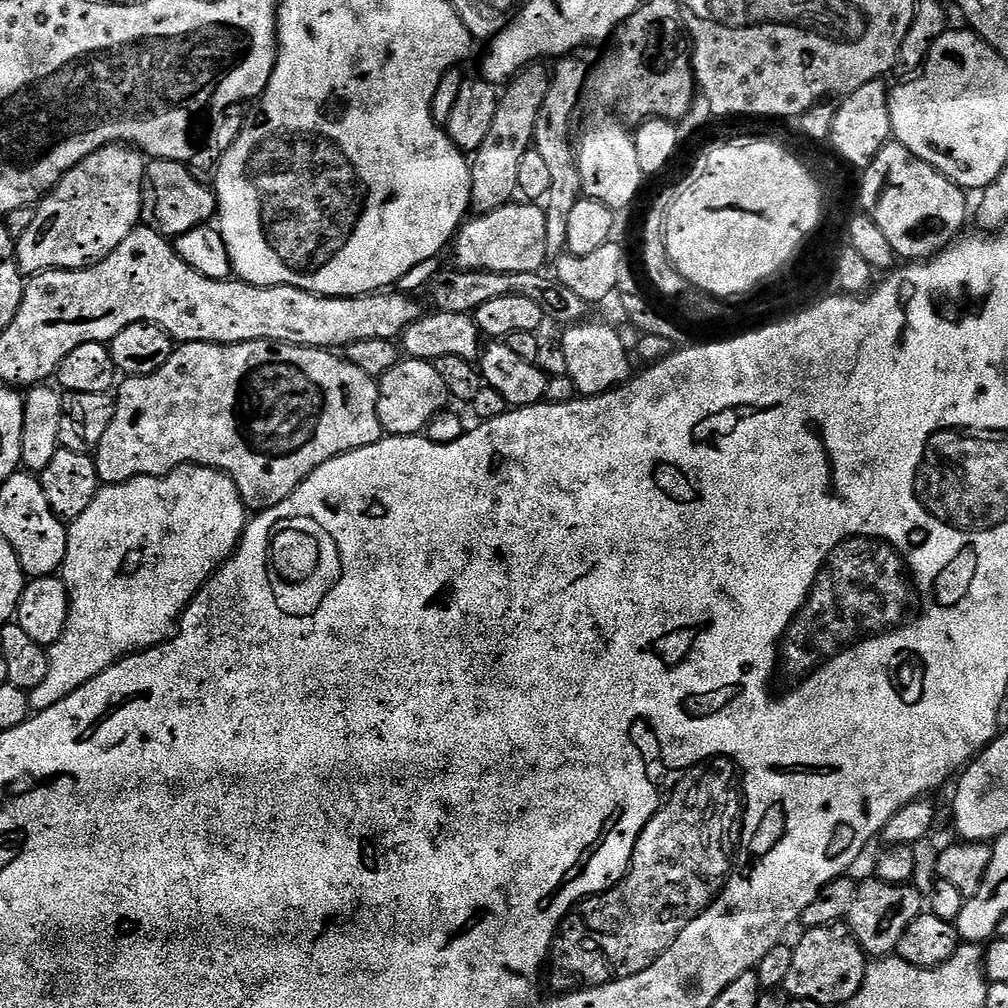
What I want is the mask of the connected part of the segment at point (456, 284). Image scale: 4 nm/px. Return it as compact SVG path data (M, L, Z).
M453 269L452 272L441 270L436 277L430 278L426 287L428 300L431 307L437 312L449 312L450 314L473 313L484 302L490 302L493 298L508 296L520 296L538 303L544 316L554 320L559 326L571 326L587 319L590 306L584 299L578 297L562 286L559 280L544 277L537 272L465 272L463 269Z

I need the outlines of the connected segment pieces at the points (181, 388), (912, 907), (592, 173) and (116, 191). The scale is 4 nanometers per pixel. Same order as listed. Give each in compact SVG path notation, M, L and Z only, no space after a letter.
M251 340L241 344L181 343L173 351L170 362L162 366L162 370L154 370L154 374L145 376L129 376L119 385L114 396L116 401L114 422L110 422L110 430L106 430L102 442L94 453L101 485L125 484L127 480L139 476L166 476L175 468L184 467L185 464L197 464L203 468L217 468L219 472L226 473L238 486L245 509L258 513L278 506L278 502L290 498L290 494L294 494L298 485L310 474L314 474L318 466L330 462L330 458L338 458L362 446L376 444L382 438L378 418L379 383L370 374L362 374L362 370L358 370L358 366L354 366L347 358L340 357L339 360L336 356L339 355L332 350L305 348L302 344L283 344L277 340Z
M875 878L861 883L856 890L853 905L846 917L847 927L858 943L860 949L872 958L887 958L896 951L898 938L906 934L906 926L914 922L925 911L926 900L911 883L887 884Z
M619 119L616 120L600 120L581 140L579 137L576 161L583 195L602 202L607 208L621 210L635 202L646 177L638 162L635 135Z
M107 144L105 148L100 148L94 154L90 154L82 162L74 165L66 175L56 183L55 188L35 205L36 213L34 214L34 222L30 222L30 226L26 230L26 234L22 234L22 238L16 241L16 257L20 263L20 271L25 274L39 274L41 272L55 272L57 270L71 270L73 268L91 268L92 265L102 262L111 252L118 250L118 246L122 246L122 242L126 242L126 238L141 223L140 207L146 204L146 157L143 152L123 144Z

